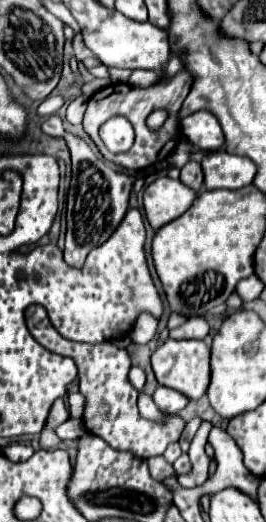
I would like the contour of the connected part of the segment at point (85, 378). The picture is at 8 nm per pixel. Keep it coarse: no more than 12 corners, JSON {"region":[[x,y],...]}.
{"region":[[37,304],[29,332],[79,368],[83,422],[143,460],[179,440],[183,418],[141,418],[131,360],[111,342],[67,340]]}

